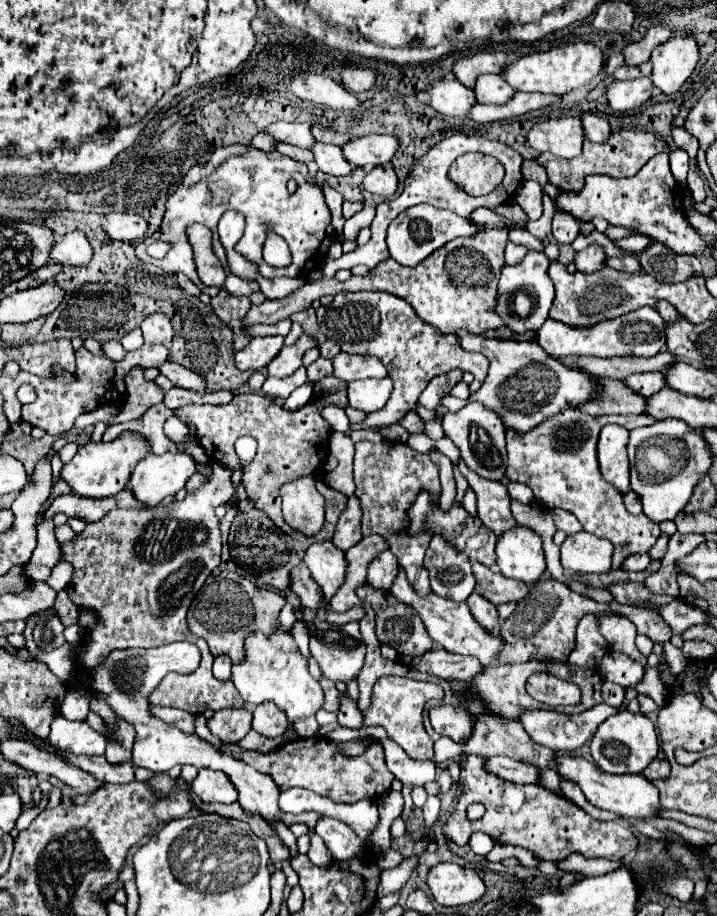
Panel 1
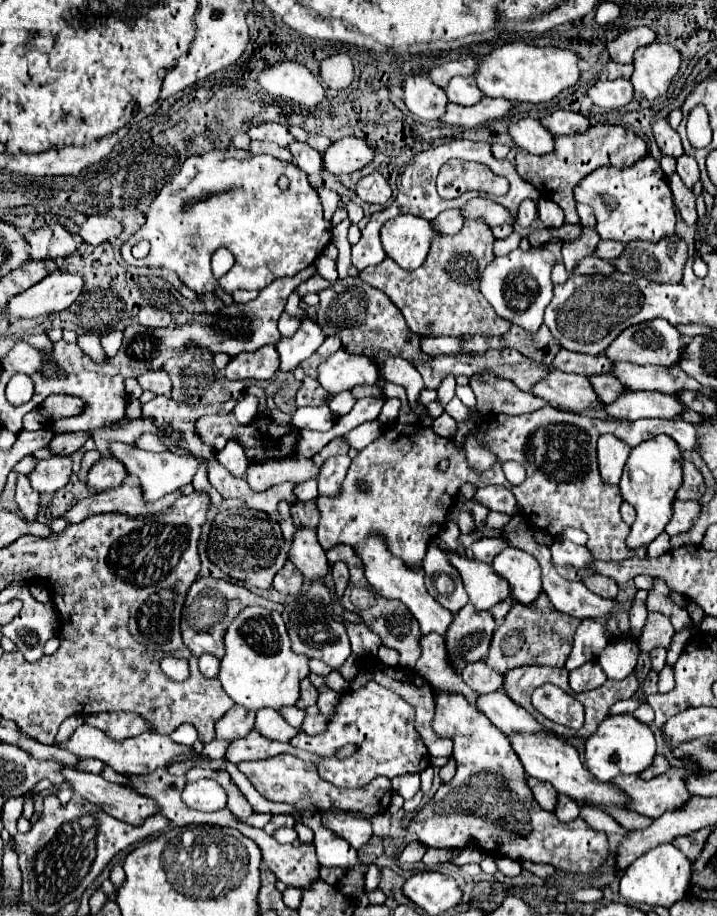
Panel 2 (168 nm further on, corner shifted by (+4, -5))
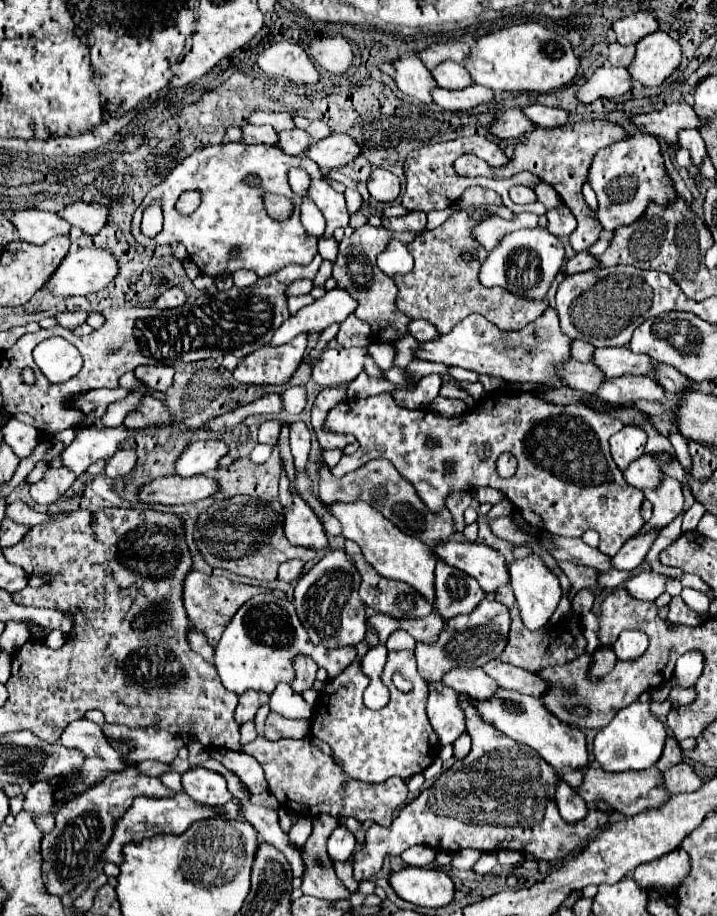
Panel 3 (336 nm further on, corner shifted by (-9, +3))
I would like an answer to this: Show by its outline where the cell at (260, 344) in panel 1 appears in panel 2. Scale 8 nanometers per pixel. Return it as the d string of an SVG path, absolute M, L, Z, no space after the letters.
M263 346L251 354L239 354L225 366L225 378L229 380L269 380L279 370L279 358L275 346Z

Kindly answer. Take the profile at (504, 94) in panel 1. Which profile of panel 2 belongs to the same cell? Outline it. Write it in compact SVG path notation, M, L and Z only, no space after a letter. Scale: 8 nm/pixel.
M455 76L449 80L449 84L443 88L449 102L469 106L473 102L479 102L483 94L477 90L477 84L473 82L473 76Z

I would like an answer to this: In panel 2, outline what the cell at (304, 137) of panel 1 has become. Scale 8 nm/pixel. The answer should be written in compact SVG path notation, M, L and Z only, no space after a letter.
M265 122L259 126L251 126L247 130L251 140L267 140L267 142L275 142L279 146L287 146L289 142L293 142L295 138L289 134L287 126L283 124L275 124L275 122Z

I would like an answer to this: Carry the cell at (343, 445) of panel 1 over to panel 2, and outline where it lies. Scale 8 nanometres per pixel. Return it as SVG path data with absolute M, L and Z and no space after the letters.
M347 454L345 456L331 456L323 462L321 472L319 472L319 480L317 480L321 496L337 496L349 464L351 464L351 458Z

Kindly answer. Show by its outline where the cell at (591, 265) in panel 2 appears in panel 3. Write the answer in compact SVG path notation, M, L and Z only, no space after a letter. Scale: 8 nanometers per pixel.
M582 252L582 254L576 254L574 258L566 260L566 264L562 266L562 272L576 274L576 272L586 272L596 266L598 266L598 258L594 258L590 252Z

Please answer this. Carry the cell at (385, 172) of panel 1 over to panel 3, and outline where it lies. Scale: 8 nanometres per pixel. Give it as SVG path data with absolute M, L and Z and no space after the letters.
M376 168L368 178L368 192L376 202L394 202L400 194L400 180L390 170Z

